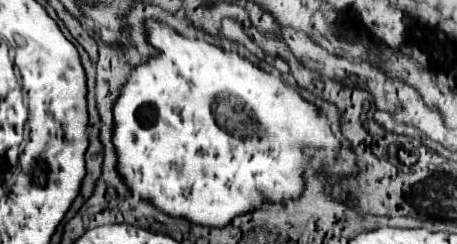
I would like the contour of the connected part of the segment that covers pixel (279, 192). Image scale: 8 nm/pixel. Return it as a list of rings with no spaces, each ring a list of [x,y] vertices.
[[[154,18],[144,20],[144,26],[146,26],[146,42],[156,50],[156,54],[150,56],[150,60],[142,60],[138,66],[134,66],[128,72],[128,80],[126,80],[126,84],[124,84],[122,92],[118,94],[114,108],[112,108],[112,116],[114,116],[112,142],[114,142],[116,158],[118,158],[116,170],[132,194],[138,194],[142,200],[150,202],[154,208],[162,210],[164,214],[168,214],[172,218],[186,218],[192,224],[208,226],[208,228],[224,228],[236,216],[246,214],[246,212],[254,212],[262,204],[286,204],[288,200],[300,198],[304,192],[304,172],[312,160],[312,154],[306,154],[306,150],[310,150],[310,152],[330,150],[332,154],[338,154],[340,138],[330,130],[330,122],[324,118],[322,110],[316,104],[304,100],[300,90],[296,86],[286,84],[282,76],[264,72],[258,66],[254,66],[248,58],[244,58],[240,54],[226,52],[206,40],[186,38]]]

